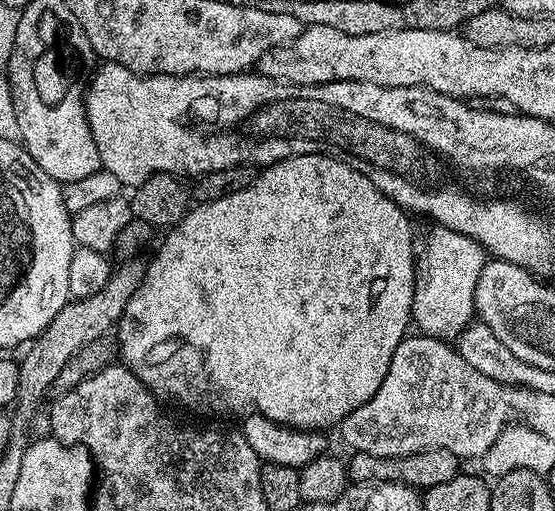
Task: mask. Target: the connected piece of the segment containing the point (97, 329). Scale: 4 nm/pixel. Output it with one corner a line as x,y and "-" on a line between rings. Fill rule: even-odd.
134,258
123,260
119,266
113,270
112,276
108,278
102,290
85,299
69,301
58,313
58,317
54,317
54,321
46,325
44,332
31,340
24,360
21,358
18,363
20,376
16,398
18,407
22,410
32,411
43,401
44,394
47,396
51,392
54,381
58,373
62,373
66,361
70,361
70,357
74,357
78,349
91,347
94,340
105,338
119,324
130,297
144,284
148,264

